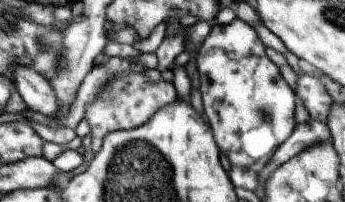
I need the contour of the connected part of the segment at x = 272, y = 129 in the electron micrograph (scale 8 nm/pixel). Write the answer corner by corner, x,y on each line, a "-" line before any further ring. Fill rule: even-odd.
235,17
227,25
213,24
209,37
198,53
204,113
211,124
217,145
231,165
245,167
257,173
268,165
279,147
293,135
298,126
295,121
296,91
283,79
279,67
265,53
265,47
253,26

